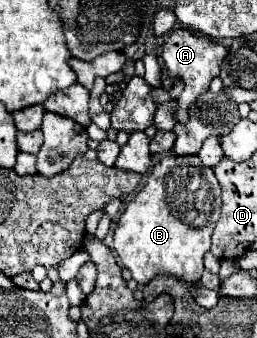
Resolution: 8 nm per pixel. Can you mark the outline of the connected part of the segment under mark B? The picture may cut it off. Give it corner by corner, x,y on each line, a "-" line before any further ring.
166,156
166,158
158,160
158,162
152,166
152,172
150,172
150,176
148,176
146,186
128,202
124,214
120,214
120,218
118,218
118,222
116,222
116,230
114,230
114,250
116,250
118,258
122,260
124,268
128,268
128,270
132,272
132,278
134,278
138,284
148,284
152,278
156,278
156,276
160,276
160,274
164,274
164,276
176,276
176,278
182,278
182,280
186,280
186,282
190,284
190,282
200,280
200,276
202,276
202,270
204,270
204,254
210,250
210,244
212,244
210,238
212,238
212,232
214,232
214,226
216,226
218,218
220,218
220,184
218,184
218,180
216,180
212,168
204,166
204,164
198,160
198,156

